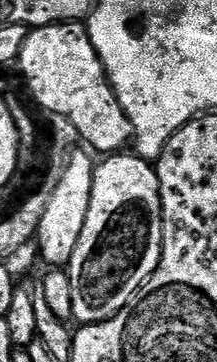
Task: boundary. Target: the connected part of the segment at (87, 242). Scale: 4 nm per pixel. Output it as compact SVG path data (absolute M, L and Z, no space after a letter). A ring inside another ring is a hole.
M122 151L116 155L109 155L105 161L96 166L93 171L93 186L91 187L91 203L87 207L87 223L83 223L83 235L79 235L79 243L75 247L75 255L71 255L67 272L71 279L71 307L73 308L73 321L81 325L94 325L100 321L106 321L114 317L143 287L143 283L157 269L161 258L161 240L163 239L163 227L161 226L161 192L159 191L159 179L156 168L144 157L134 155L129 151Z

